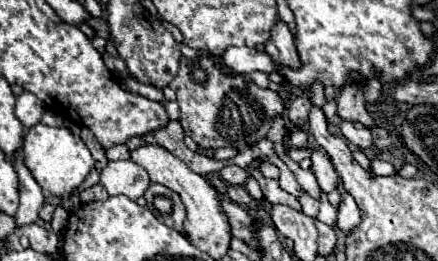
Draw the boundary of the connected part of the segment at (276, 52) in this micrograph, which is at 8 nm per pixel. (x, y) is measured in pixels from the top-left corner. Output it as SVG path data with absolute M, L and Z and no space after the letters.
M285 22L275 24L271 32L271 40L265 44L265 52L273 58L273 62L279 68L297 70L297 66L301 66L301 60L297 58L297 46L293 42L293 34L289 32Z

